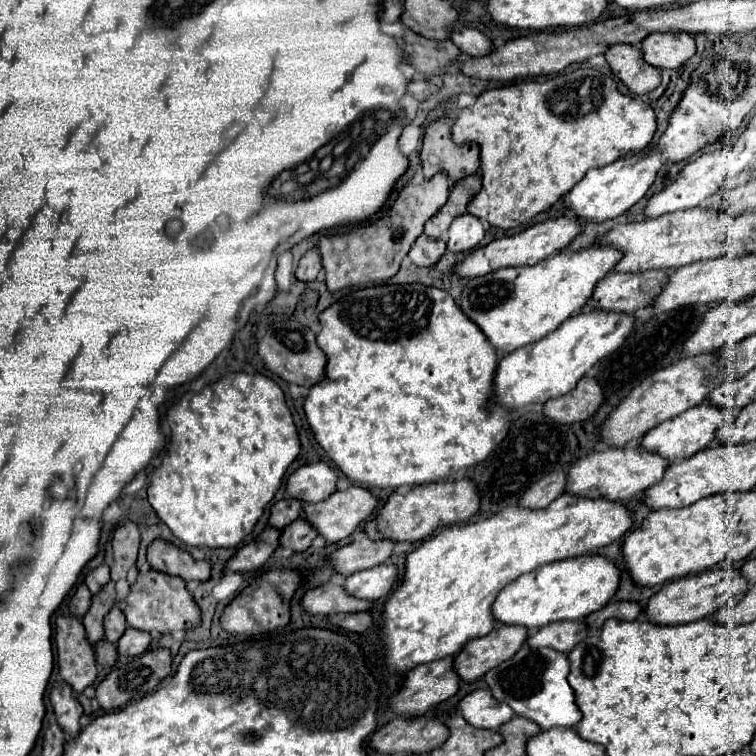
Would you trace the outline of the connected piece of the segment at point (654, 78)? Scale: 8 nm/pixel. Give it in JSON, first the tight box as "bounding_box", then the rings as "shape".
{"bounding_box":[604,45,660,95],"shape":[[[612,45],[604,53],[612,73],[636,95],[650,93],[660,85],[660,71],[650,67],[632,45]]]}

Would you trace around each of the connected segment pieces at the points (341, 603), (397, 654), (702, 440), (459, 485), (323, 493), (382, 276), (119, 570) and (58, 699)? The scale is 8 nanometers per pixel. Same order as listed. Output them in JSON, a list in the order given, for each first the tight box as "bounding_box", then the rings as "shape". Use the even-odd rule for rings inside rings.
[{"bounding_box":[300,585,370,615],"shape":[[[320,585],[314,589],[308,589],[304,597],[300,599],[300,605],[306,613],[312,615],[334,615],[334,613],[354,613],[354,611],[366,611],[370,607],[368,601],[354,599],[352,595],[346,595],[342,585]]]},{"bounding_box":[378,495,630,675],"shape":[[[560,495],[546,509],[526,511],[512,505],[484,521],[446,527],[406,557],[402,583],[390,593],[388,601],[384,603],[384,625],[378,633],[378,639],[384,649],[384,665],[388,673],[404,675],[420,663],[458,655],[468,641],[484,637],[494,627],[490,607],[502,587],[544,563],[594,553],[600,547],[606,547],[622,537],[630,525],[630,513],[622,503],[610,503],[606,499],[570,499],[570,495]]]},{"bounding_box":[640,403,736,463],"shape":[[[700,403],[700,405],[696,405],[696,407],[692,407],[692,409],[684,411],[684,413],[680,413],[678,417],[672,417],[672,419],[668,419],[668,421],[660,423],[658,427],[650,429],[650,431],[642,437],[640,445],[642,445],[646,451],[664,457],[664,459],[670,461],[670,463],[676,463],[676,461],[682,461],[682,459],[694,455],[696,451],[708,447],[708,445],[714,441],[716,429],[722,427],[722,423],[732,423],[732,421],[734,421],[734,415],[736,415],[734,411],[716,409],[716,407],[708,405],[708,403]]]},{"bounding_box":[364,479,480,543],"shape":[[[458,479],[458,481],[444,481],[444,483],[428,483],[422,487],[412,489],[412,493],[392,493],[386,503],[374,513],[372,519],[364,523],[364,533],[372,541],[390,539],[396,543],[408,541],[416,543],[426,539],[426,535],[432,535],[442,525],[452,525],[458,521],[468,521],[478,511],[480,499],[476,495],[476,487],[470,479]]]},{"bounding_box":[288,463,336,503],"shape":[[[326,463],[304,465],[288,477],[288,493],[304,503],[318,503],[334,493],[336,471]]]},{"bounding_box":[320,171,450,291],"shape":[[[444,171],[434,175],[432,179],[424,179],[422,183],[408,181],[394,197],[394,203],[384,211],[384,215],[362,223],[348,233],[342,235],[324,235],[320,239],[320,257],[326,269],[326,285],[330,291],[338,291],[350,285],[366,285],[386,281],[396,275],[400,269],[400,261],[410,251],[412,243],[422,235],[426,219],[446,203],[450,191],[450,183]]]},{"bounding_box":[104,523,140,581],"shape":[[[126,523],[114,529],[112,539],[106,543],[106,553],[104,561],[110,567],[110,575],[114,581],[126,579],[128,569],[136,563],[138,555],[138,545],[140,545],[140,533],[134,523]]]},{"bounding_box":[50,683,82,737],"shape":[[[58,683],[50,689],[50,703],[54,709],[54,715],[58,719],[58,725],[70,735],[76,737],[80,731],[80,715],[82,715],[82,707],[78,703],[78,699],[74,697],[72,689],[68,683]]]}]

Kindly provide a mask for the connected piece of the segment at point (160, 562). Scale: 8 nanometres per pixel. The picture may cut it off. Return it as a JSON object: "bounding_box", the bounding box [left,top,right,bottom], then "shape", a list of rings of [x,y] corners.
{"bounding_box":[148,539,210,581],"shape":[[[164,539],[150,543],[148,563],[158,571],[166,571],[168,575],[178,575],[184,581],[206,581],[210,577],[208,561],[196,561],[188,551],[180,551],[176,545],[166,543]]]}

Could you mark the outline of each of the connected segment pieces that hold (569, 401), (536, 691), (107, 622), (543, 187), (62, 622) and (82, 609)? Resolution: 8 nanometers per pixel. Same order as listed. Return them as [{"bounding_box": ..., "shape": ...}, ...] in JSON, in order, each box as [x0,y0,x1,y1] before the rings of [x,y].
[{"bounding_box":[544,377,602,423],"shape":[[[582,377],[578,385],[556,399],[548,399],[544,405],[544,415],[548,415],[556,423],[578,423],[588,419],[598,405],[602,403],[602,389],[596,379]]]},{"bounding_box":[484,645,582,729],"shape":[[[524,645],[512,659],[488,671],[484,679],[496,701],[510,705],[516,715],[534,721],[540,729],[550,729],[556,725],[574,727],[582,715],[574,703],[574,693],[566,679],[568,671],[568,657],[564,653],[546,647],[530,649]]]},{"bounding_box":[104,605,126,643],"shape":[[[114,605],[104,619],[104,639],[110,643],[116,643],[124,631],[126,631],[126,619],[122,611],[118,611],[118,607]]]},{"bounding_box":[452,69,656,227],"shape":[[[576,69],[546,81],[520,81],[488,89],[478,95],[474,105],[458,113],[452,127],[452,139],[456,143],[472,141],[480,145],[482,191],[472,197],[468,211],[478,219],[486,219],[494,227],[518,227],[556,203],[586,175],[588,169],[610,165],[628,153],[646,149],[654,131],[656,115],[652,107],[638,97],[620,93],[616,81],[596,69]]]},{"bounding_box":[56,615,98,693],"shape":[[[60,615],[56,619],[56,651],[60,675],[74,691],[80,693],[84,687],[94,683],[98,675],[94,649],[86,639],[80,619],[72,615]]]},{"bounding_box":[68,583,92,617],"shape":[[[80,583],[76,587],[76,591],[74,591],[74,595],[68,601],[70,613],[76,615],[76,617],[82,617],[88,611],[88,607],[90,607],[90,597],[92,597],[92,593],[88,591],[88,587],[84,583]]]}]

